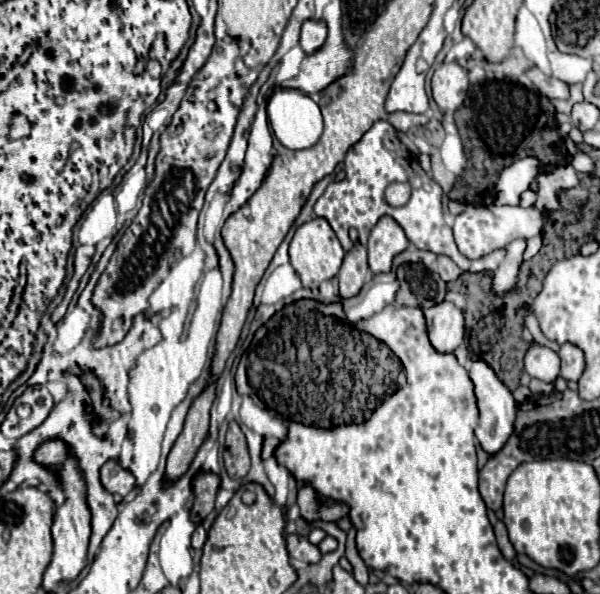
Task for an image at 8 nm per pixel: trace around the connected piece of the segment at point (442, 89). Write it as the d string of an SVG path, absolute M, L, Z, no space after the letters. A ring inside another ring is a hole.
M444 62L434 70L432 96L440 110L456 110L462 106L468 90L466 70L458 62Z

